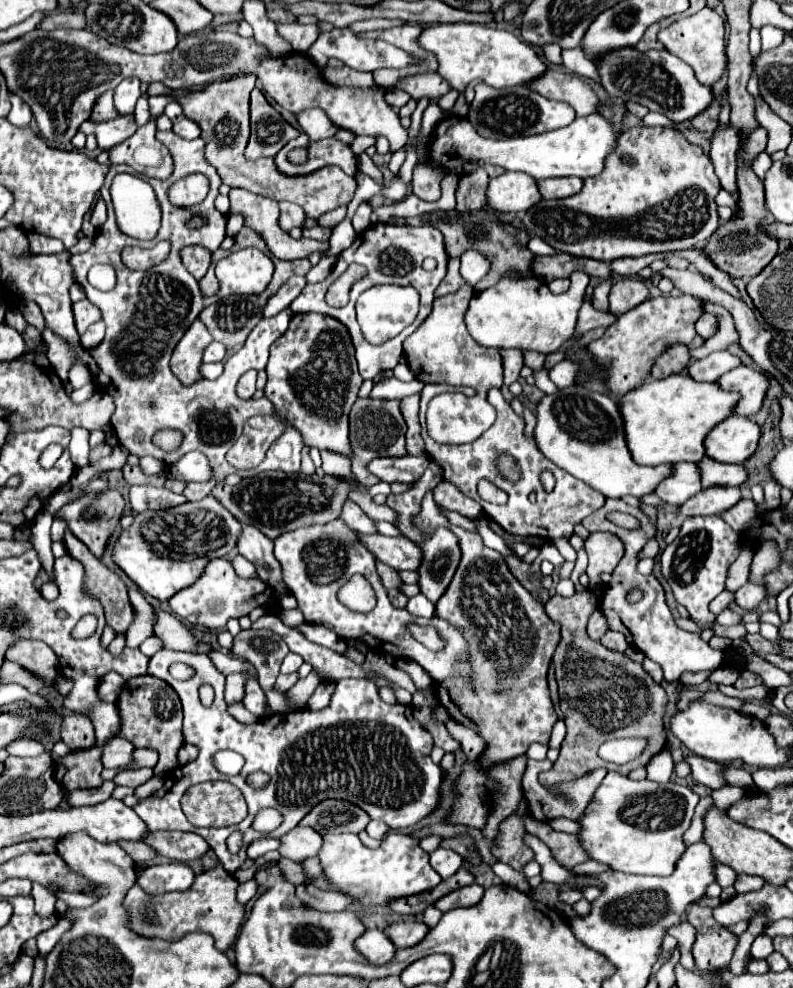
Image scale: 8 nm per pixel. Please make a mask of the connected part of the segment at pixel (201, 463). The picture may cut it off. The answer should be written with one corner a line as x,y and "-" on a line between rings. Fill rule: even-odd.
187,452
187,456
183,456
175,468
165,470
169,478
175,480
193,480
193,482
203,482
211,478
211,468
209,468
209,460
201,454
201,452

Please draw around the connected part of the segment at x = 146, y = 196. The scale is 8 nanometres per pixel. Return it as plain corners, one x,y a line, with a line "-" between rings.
120,173
111,184
111,198
121,232
151,240
159,230
161,210
153,188
141,177

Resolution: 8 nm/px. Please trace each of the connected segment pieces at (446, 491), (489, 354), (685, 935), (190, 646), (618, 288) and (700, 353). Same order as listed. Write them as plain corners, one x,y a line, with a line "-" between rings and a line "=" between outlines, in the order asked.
439,482
439,486
433,490
433,494
435,494
435,502
447,510
455,510
455,512
459,512
463,516
471,516
471,518
481,516
481,506
475,500
463,496
449,482
=
465,284
453,294
435,298
433,310
427,316
427,320
403,342
407,364
417,380
431,384
471,386
479,394
487,394
487,390
503,386
503,366
501,366
499,350
477,346
477,342
473,342
473,338
465,328
463,314
469,306
471,296
473,296
473,288
=
681,922
681,924
673,926
673,930
669,930
669,934
675,936
679,946
681,946
681,960
679,960
679,964
683,964
685,970
695,972
695,962
693,962
693,956
691,956
691,948
693,948
697,930
689,922
=
155,608
159,614
159,620
155,624
155,636
159,636
165,642
165,648
171,650
191,650
191,652
209,652
209,646
197,644
193,634
169,612
=
639,276
633,278
619,278
609,294
609,310
611,314
619,316
637,304
645,302
649,298
649,288
647,282
=
705,304
705,312
711,312
711,314
717,314
719,318
719,330
715,333
713,338
705,340
705,344
698,348
689,349
691,359
702,359
711,354
711,352
726,350
731,344
737,344
739,342
739,334
735,330
735,324
733,324
733,316
725,310
725,308
719,308
717,310
717,304

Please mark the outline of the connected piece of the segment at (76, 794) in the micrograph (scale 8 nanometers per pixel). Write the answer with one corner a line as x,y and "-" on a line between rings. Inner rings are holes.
103,782
103,786
93,788
93,790
67,790
61,788
63,798
69,806
91,806
91,804
99,804
103,800
107,800
113,792
115,784
113,782

